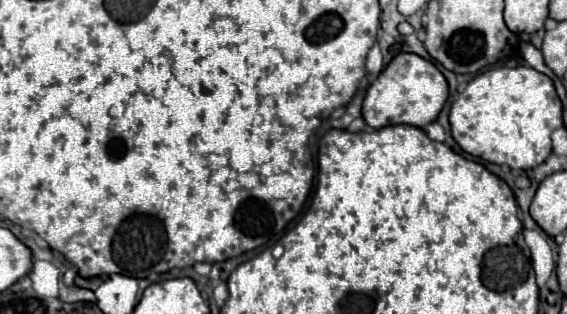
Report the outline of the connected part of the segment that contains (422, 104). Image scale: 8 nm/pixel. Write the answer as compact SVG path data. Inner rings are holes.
M400 52L370 84L362 104L362 116L370 128L384 128L390 124L410 124L424 128L436 120L446 98L448 82L444 74L430 60L424 60L418 54Z

